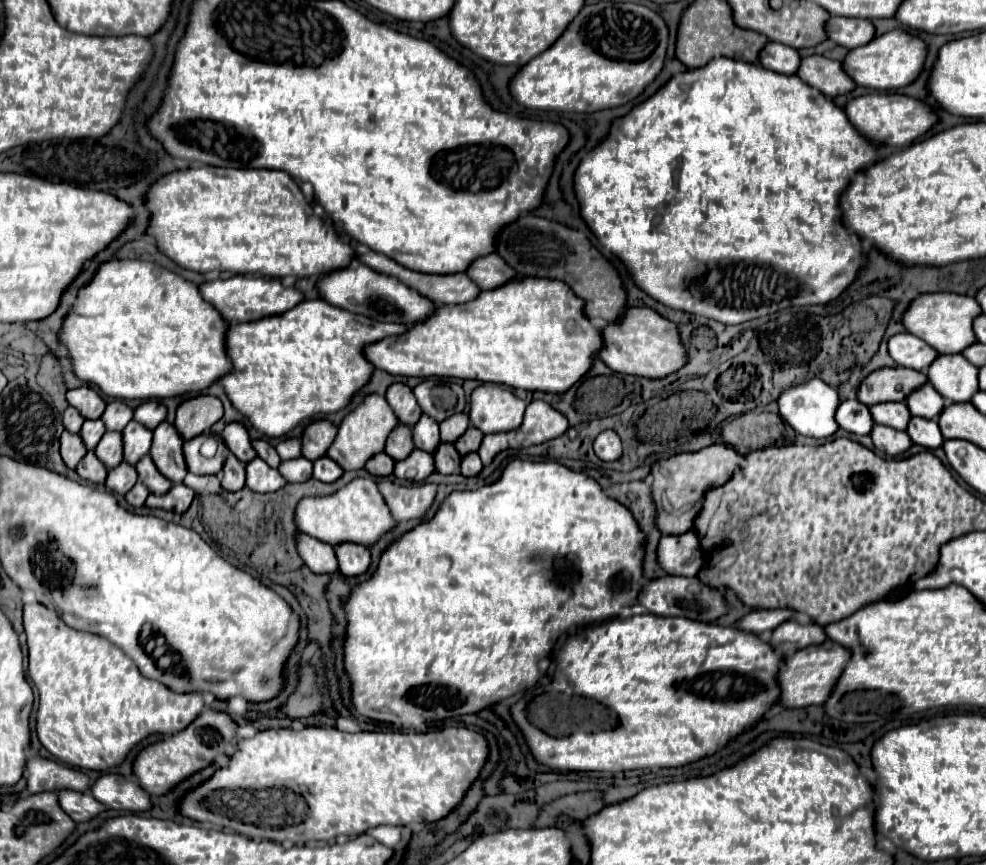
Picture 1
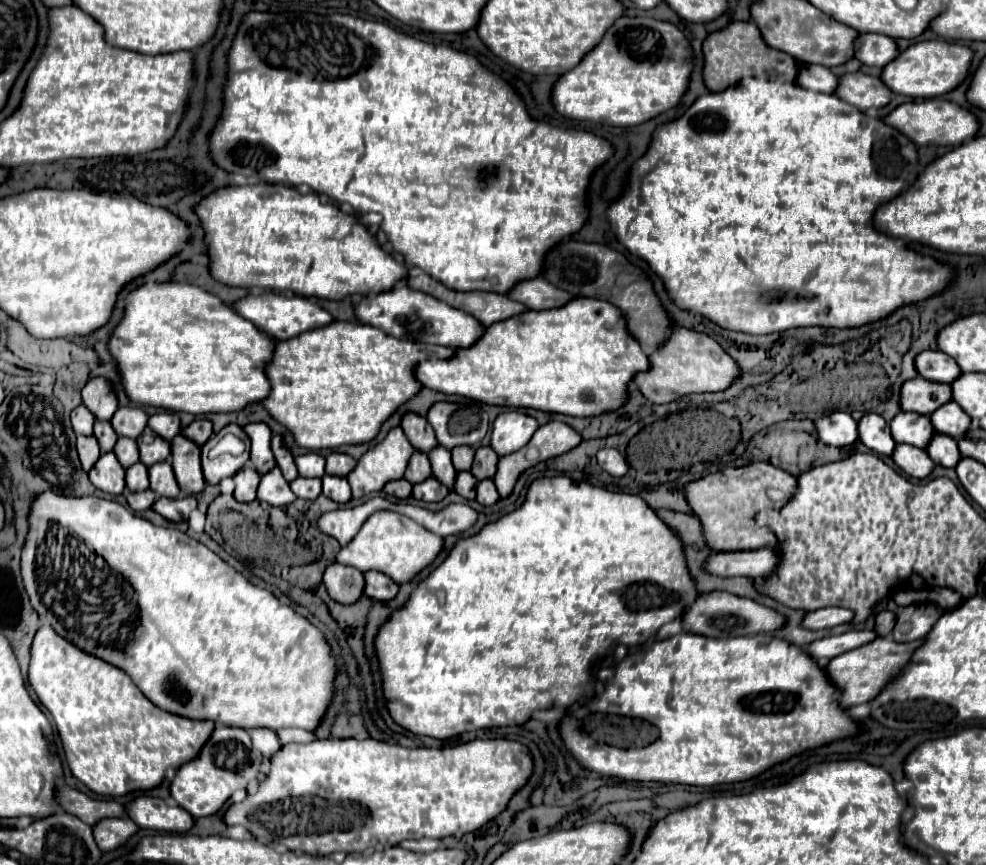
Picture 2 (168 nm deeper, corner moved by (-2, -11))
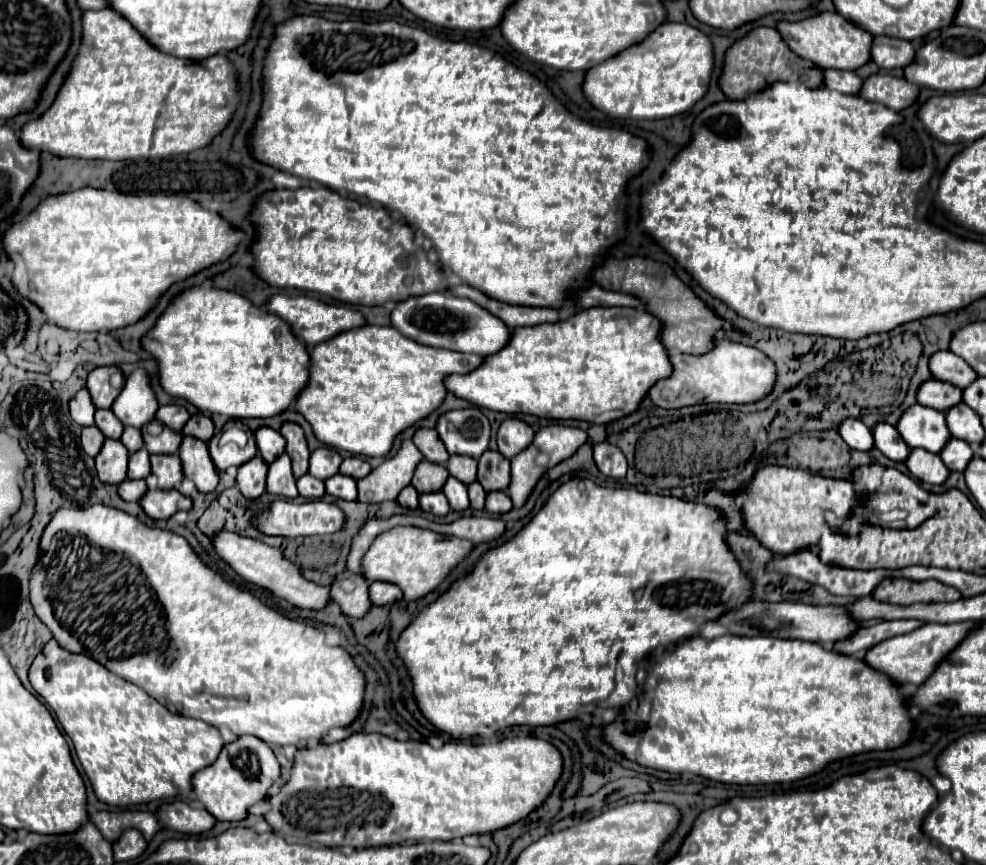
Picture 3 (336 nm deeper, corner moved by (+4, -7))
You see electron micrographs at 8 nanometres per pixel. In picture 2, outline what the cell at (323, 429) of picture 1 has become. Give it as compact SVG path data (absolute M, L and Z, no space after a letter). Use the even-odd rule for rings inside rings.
M330 453L326 457L326 473L344 477L344 475L348 475L348 471L352 471L354 463L356 461L352 461L352 457L346 453Z

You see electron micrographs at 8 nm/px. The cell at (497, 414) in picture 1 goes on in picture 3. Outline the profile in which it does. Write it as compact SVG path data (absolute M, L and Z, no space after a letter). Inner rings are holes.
M506 419L498 429L498 449L506 459L516 457L534 441L534 431L520 419Z

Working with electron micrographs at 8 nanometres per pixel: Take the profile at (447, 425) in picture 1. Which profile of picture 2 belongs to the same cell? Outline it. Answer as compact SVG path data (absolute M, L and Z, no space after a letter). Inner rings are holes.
M460 445L460 447L454 447L450 453L452 453L452 463L456 467L456 471L470 471L470 465L472 465L472 455L474 455L474 447L472 445Z

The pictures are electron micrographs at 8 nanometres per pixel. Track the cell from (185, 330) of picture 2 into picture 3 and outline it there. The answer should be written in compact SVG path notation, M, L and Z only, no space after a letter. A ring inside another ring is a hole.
M192 287L184 295L176 297L168 311L158 319L156 327L142 339L146 351L150 351L160 363L160 383L174 395L190 401L202 413L220 413L230 419L248 417L274 417L284 413L310 379L310 355L308 347L292 333L292 327L278 315L256 307L246 297L216 287Z

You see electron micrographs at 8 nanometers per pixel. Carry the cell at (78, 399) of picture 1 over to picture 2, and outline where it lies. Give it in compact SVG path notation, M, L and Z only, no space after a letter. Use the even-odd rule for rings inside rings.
M90 379L82 389L82 403L98 421L110 421L118 409L118 399L106 379Z

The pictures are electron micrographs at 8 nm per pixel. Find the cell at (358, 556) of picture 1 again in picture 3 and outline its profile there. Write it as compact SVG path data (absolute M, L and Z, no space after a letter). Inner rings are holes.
M376 581L370 585L370 599L374 605L390 605L390 603L402 599L402 591L392 583Z

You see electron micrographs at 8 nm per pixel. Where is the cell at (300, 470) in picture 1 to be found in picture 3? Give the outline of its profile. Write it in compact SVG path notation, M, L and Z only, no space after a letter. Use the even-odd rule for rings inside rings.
M306 473L306 475L302 475L302 477L298 479L298 491L300 491L300 495L306 497L306 499L320 499L320 497L326 493L326 491L324 491L324 481L316 479L316 477L310 475L310 473Z

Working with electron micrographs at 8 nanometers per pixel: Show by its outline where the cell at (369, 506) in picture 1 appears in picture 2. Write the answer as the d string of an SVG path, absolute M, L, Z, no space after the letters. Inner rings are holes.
M376 511L362 523L354 539L340 547L340 551L336 553L336 561L352 565L360 571L374 569L392 577L396 583L402 583L420 573L426 565L430 565L440 553L440 549L442 549L442 537L432 535L412 519L394 511Z

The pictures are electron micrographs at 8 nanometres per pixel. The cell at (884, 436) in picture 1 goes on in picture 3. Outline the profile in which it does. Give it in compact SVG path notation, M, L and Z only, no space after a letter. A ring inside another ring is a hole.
M912 449L906 465L916 479L930 485L942 485L950 477L950 469L944 465L944 461L930 451Z

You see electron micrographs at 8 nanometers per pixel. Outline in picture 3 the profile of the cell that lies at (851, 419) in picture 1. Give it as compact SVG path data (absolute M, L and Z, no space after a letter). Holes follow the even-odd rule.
M878 423L874 429L872 429L872 435L874 435L874 441L876 441L876 447L892 461L906 461L908 455L910 455L910 447L902 441L900 433L896 427L888 425L888 423Z

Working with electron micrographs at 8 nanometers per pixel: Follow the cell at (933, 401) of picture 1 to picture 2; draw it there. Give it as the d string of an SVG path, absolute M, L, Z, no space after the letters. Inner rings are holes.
M954 401L944 403L936 411L932 411L928 417L932 421L934 431L950 435L950 437L958 437L960 433L968 431L968 427L970 427L968 415Z

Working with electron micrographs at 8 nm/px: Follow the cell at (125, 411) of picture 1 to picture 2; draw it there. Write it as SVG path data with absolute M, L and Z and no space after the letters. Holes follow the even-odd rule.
M120 407L110 419L114 431L120 437L130 437L130 439L136 439L144 431L146 421L148 421L148 415L138 407Z

